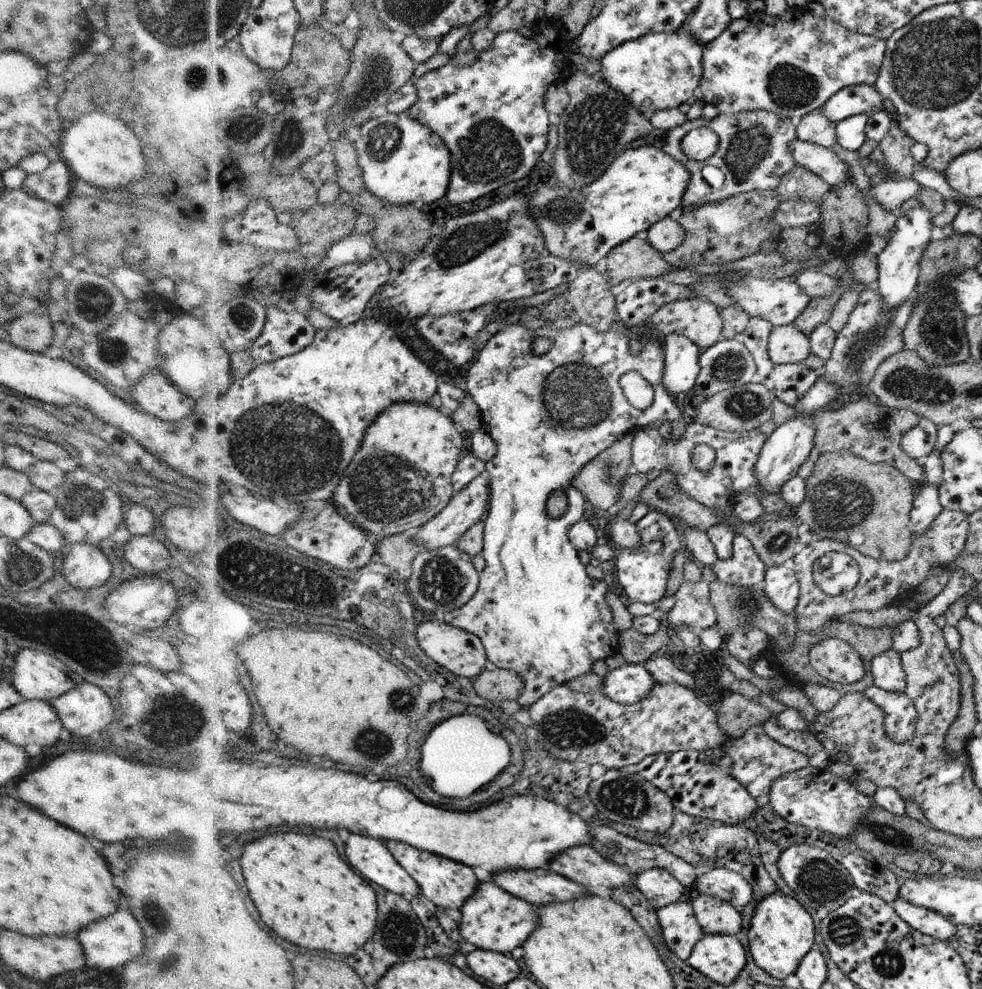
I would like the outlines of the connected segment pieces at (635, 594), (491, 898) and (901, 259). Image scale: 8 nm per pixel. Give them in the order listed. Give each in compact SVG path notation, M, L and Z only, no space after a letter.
M649 510L637 523L636 529L640 532L640 546L628 550L625 548L616 555L614 576L622 584L626 596L631 602L645 602L656 604L666 594L666 582L670 578L670 562L674 554L682 548L682 542L676 534L676 528L670 517L663 512Z
M486 877L480 881L479 890L464 902L460 914L463 914L463 919L458 923L458 929L462 941L474 944L477 949L505 955L510 955L518 946L522 947L524 941L534 933L539 922L536 906L508 894L507 890L502 890Z
M922 205L910 208L906 214L897 216L894 232L892 232L886 248L877 256L878 280L876 287L884 300L884 310L894 310L894 308L902 306L913 295L920 276L922 254L924 254L928 242L932 240L932 230L936 227L932 224L932 218L934 216Z

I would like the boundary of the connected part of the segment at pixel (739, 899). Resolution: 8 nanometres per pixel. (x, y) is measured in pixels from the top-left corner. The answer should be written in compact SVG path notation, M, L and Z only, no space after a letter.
M724 867L696 876L695 885L699 895L725 900L739 911L753 900L752 886L740 874Z

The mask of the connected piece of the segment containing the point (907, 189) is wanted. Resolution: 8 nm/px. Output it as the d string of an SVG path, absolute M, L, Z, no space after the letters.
M890 178L882 180L876 186L870 186L869 196L876 200L876 204L884 210L884 212L898 212L900 206L910 200L921 189L918 181L910 178L904 180Z

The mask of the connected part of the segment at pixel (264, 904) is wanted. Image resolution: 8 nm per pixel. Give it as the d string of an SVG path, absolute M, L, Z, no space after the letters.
M296 832L268 834L248 844L243 866L264 922L280 936L304 948L352 956L376 934L378 894L368 879L342 858L332 840Z

